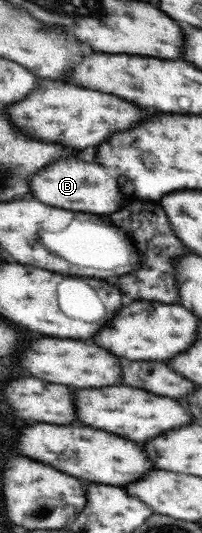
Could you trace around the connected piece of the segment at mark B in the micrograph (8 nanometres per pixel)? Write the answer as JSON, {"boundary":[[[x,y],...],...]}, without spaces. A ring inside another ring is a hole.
{"boundary":[[[80,157],[62,158],[60,162],[46,166],[46,170],[40,170],[40,174],[32,178],[30,188],[34,198],[38,198],[40,202],[74,212],[112,214],[124,202],[124,196],[120,194],[116,180],[110,178],[102,166],[88,164],[80,160]]]}

